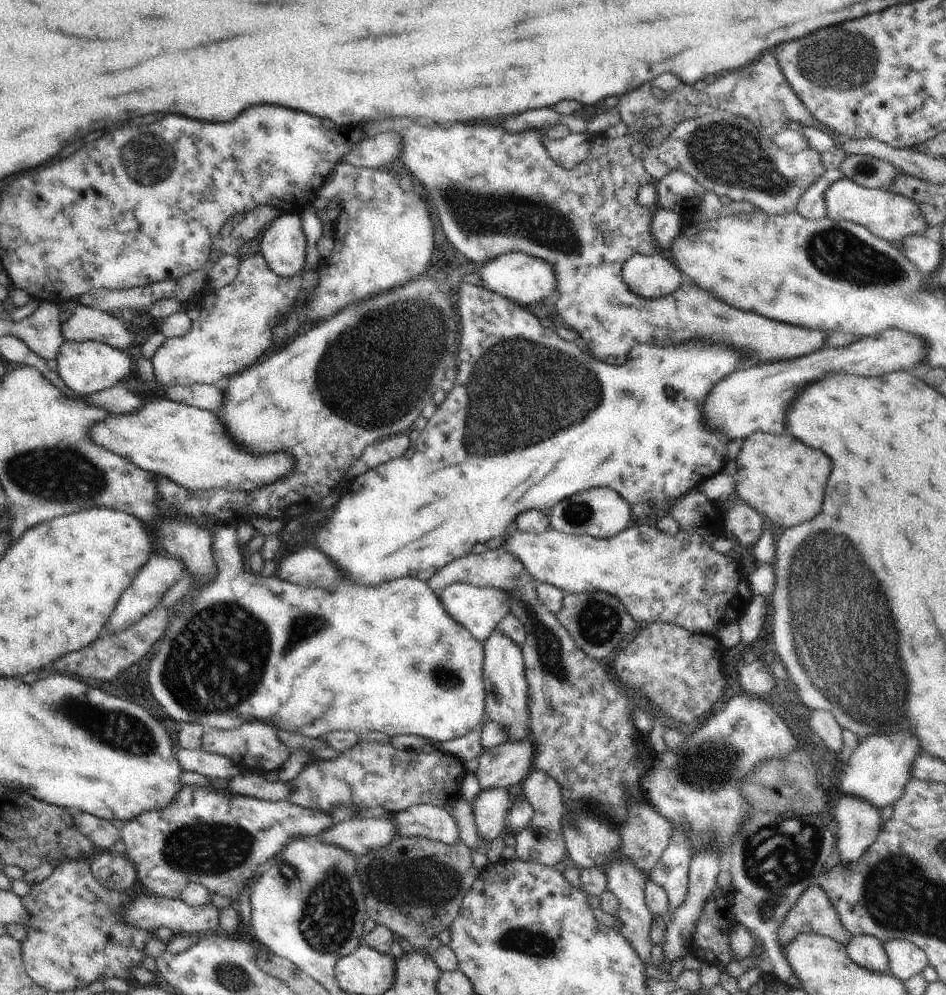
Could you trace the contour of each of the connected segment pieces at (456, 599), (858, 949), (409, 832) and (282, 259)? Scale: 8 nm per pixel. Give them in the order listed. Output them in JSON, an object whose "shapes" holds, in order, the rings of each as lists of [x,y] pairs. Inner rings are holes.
{"shapes":[[[[458,582],[448,586],[439,596],[452,619],[464,626],[480,643],[488,640],[496,626],[510,613],[510,594],[504,588],[484,588]]],[[[871,935],[853,936],[852,940],[846,945],[848,957],[862,968],[870,972],[889,973],[888,958],[884,951],[884,942]]],[[[420,804],[404,812],[396,812],[392,822],[401,838],[430,838],[452,845],[459,839],[460,830],[452,813],[444,808]]],[[[282,214],[263,232],[260,255],[277,276],[294,278],[306,264],[307,239],[297,214]]]]}

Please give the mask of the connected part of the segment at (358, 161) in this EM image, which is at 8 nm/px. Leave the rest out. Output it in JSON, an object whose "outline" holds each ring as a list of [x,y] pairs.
{"outline":[[[386,132],[356,142],[340,163],[375,170],[400,159],[400,154],[402,154],[402,134]]]}

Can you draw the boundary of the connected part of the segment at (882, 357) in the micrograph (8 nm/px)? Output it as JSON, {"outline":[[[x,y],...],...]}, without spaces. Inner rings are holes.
{"outline":[[[884,330],[876,336],[862,338],[850,348],[834,350],[824,348],[810,356],[778,362],[778,364],[762,364],[756,368],[748,368],[746,372],[734,372],[732,376],[720,380],[706,398],[706,406],[702,408],[704,426],[712,432],[722,432],[731,442],[738,438],[748,439],[748,436],[762,430],[770,434],[784,434],[784,404],[790,404],[796,394],[804,392],[802,388],[824,374],[830,372],[850,372],[860,376],[880,376],[896,370],[906,370],[917,374],[923,369],[924,360],[928,354],[928,344],[924,338],[902,332],[902,330]],[[708,416],[708,420],[706,420]]]}

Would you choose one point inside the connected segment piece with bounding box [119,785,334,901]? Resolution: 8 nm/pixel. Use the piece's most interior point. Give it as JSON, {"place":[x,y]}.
{"place":[209,837]}

